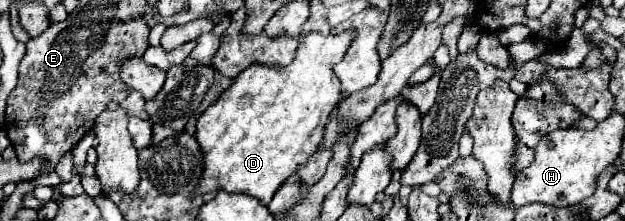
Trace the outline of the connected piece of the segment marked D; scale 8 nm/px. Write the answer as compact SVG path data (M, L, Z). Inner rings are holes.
M309 33L303 39L299 39L299 49L291 65L269 67L257 63L247 67L221 95L221 99L211 107L211 111L203 113L197 119L195 139L203 151L203 175L193 195L203 195L209 191L247 193L257 197L263 205L267 205L273 199L275 191L291 175L295 175L295 171L301 165L307 163L309 155L313 155L317 145L321 143L323 129L329 123L331 113L337 109L341 95L339 79L335 77L333 67L343 59L349 43L351 37L347 33Z

